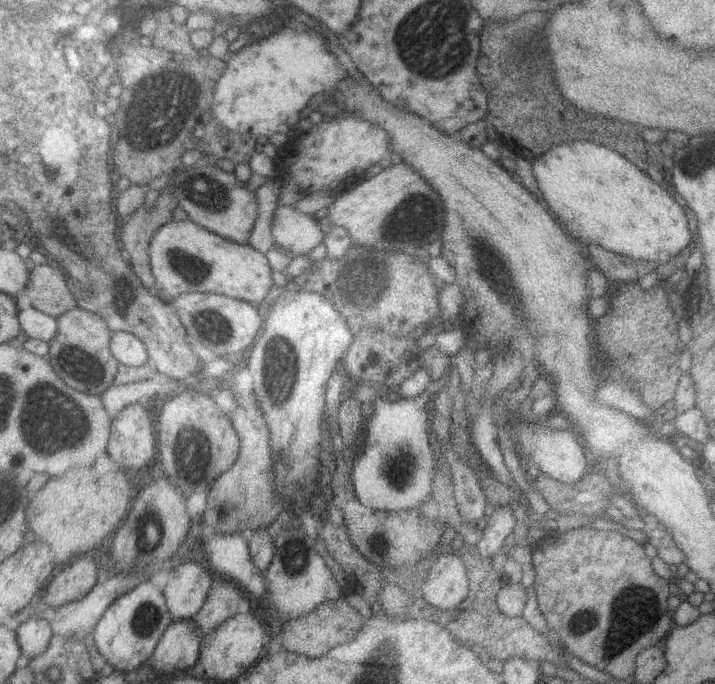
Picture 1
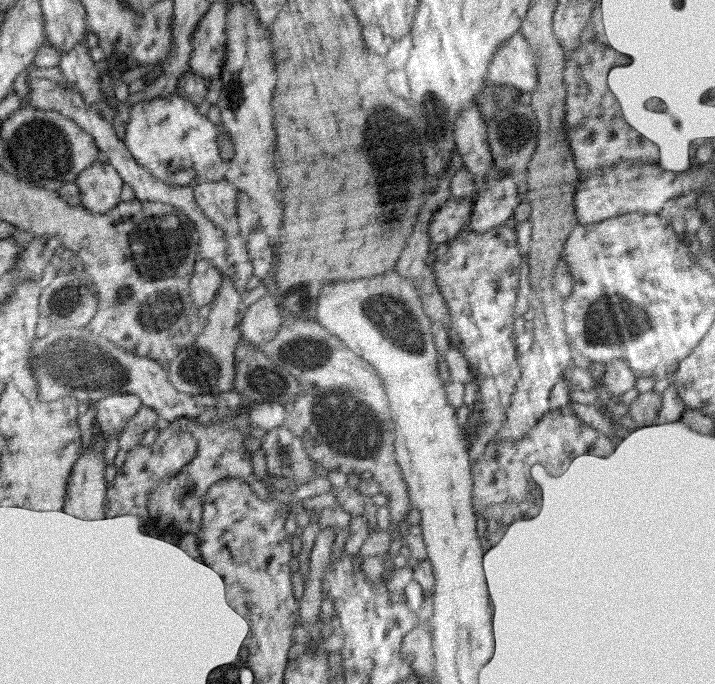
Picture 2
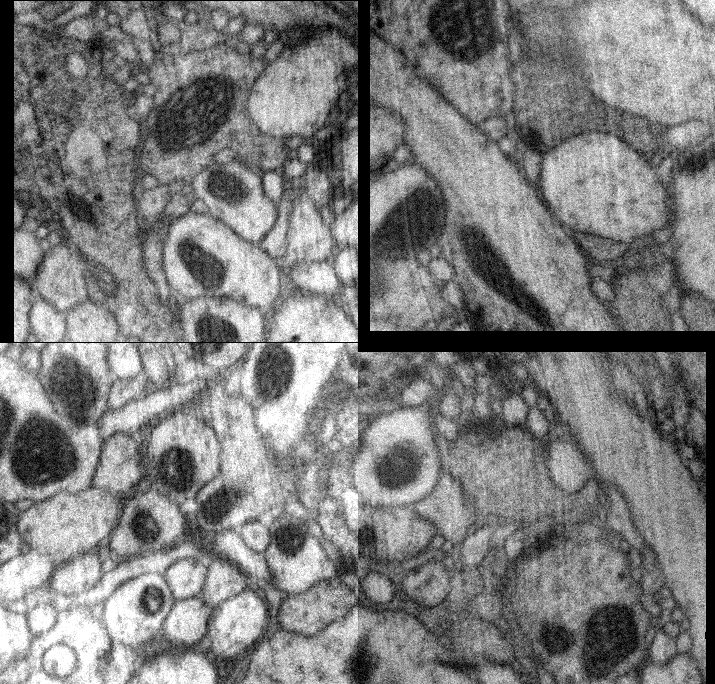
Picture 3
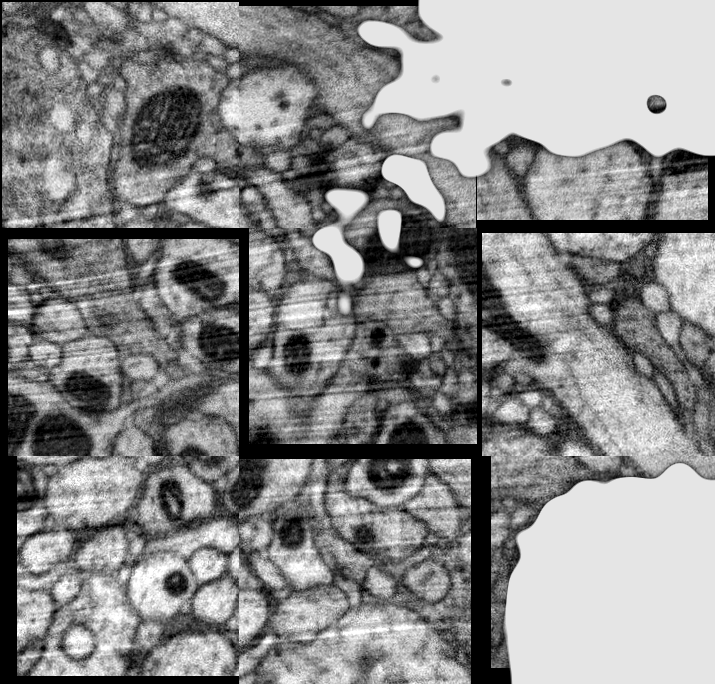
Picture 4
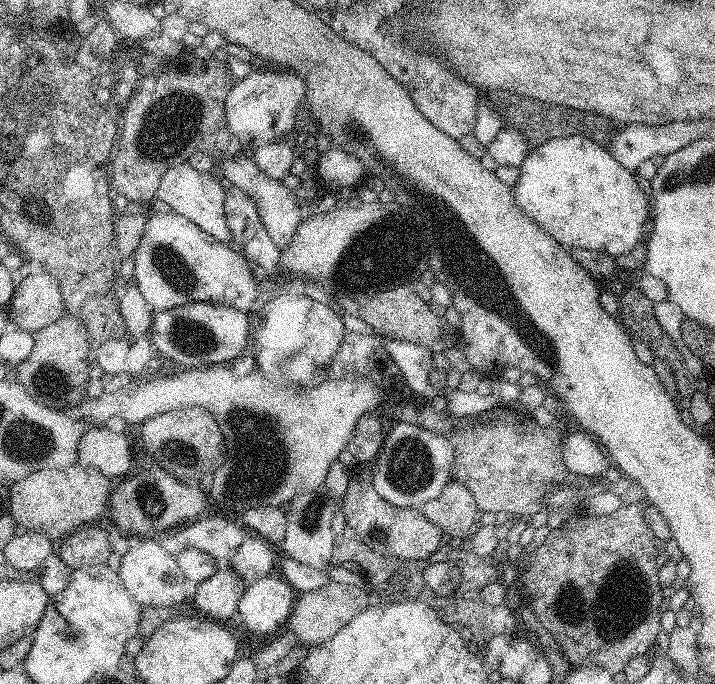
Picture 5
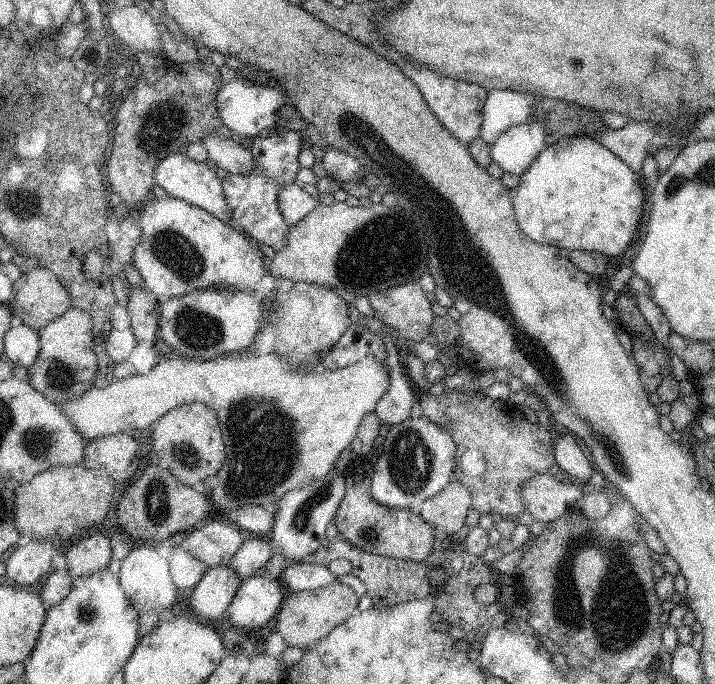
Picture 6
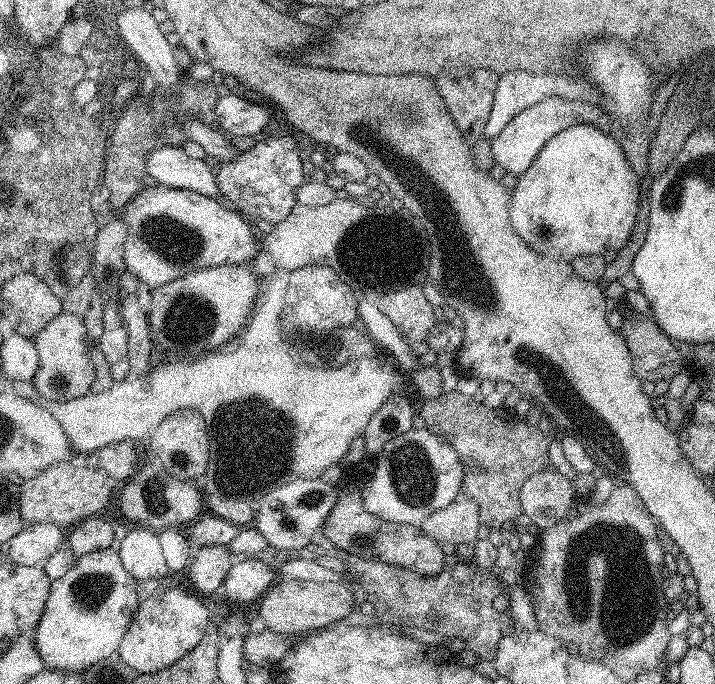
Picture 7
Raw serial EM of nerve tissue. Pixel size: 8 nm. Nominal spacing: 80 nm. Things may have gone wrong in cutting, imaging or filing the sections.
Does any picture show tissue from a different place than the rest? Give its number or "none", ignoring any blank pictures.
2

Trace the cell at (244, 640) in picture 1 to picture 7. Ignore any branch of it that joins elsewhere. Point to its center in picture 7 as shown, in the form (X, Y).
(249, 580)

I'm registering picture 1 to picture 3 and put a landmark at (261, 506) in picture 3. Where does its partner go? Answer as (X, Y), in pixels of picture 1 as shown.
(271, 509)

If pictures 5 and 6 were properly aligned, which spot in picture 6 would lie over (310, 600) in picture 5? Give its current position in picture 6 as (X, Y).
(299, 601)

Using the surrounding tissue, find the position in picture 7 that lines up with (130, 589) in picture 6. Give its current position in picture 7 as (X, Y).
(129, 571)

